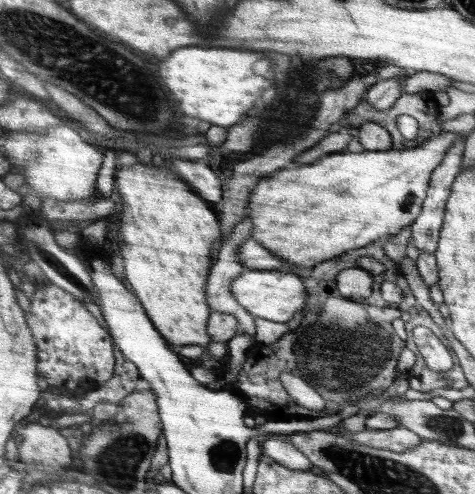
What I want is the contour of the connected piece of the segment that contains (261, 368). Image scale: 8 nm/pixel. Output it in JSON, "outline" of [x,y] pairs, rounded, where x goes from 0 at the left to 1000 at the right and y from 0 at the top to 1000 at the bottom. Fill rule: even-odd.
{"outline":[[[789,488],[781,496],[733,508],[661,538],[655,561],[640,565],[648,611],[636,654],[619,670],[600,674],[583,692],[537,692],[520,715],[486,789],[518,798],[528,826],[549,830],[558,846],[596,850],[623,844],[661,848],[722,830],[737,832],[747,806],[756,810],[781,796],[800,798],[823,781],[834,767],[832,747],[840,719],[855,700],[855,690],[836,680],[823,652],[851,634],[874,630],[878,611],[842,538],[811,514],[804,498],[806,488]],[[766,518],[796,526],[811,540],[802,559],[785,559],[781,597],[760,613],[712,599],[712,551],[747,543],[754,526]],[[808,569],[836,575],[848,589],[851,605],[840,615],[804,605],[802,577]],[[592,755],[613,755],[636,765],[684,808],[684,826],[672,832],[629,822],[615,802],[596,791]]]}

